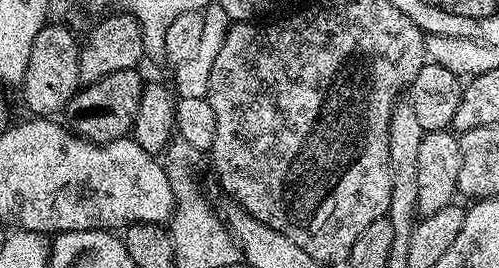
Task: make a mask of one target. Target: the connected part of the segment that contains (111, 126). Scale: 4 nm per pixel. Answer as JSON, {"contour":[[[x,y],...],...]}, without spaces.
{"contour":[[[137,68],[118,70],[116,74],[107,74],[107,78],[99,78],[99,82],[84,85],[69,99],[63,113],[69,131],[84,136],[93,144],[106,144],[128,137],[133,131],[135,114],[139,114],[139,98],[146,86],[139,73]]]}

